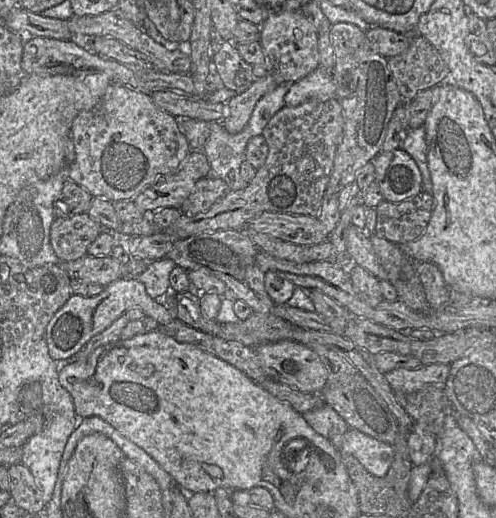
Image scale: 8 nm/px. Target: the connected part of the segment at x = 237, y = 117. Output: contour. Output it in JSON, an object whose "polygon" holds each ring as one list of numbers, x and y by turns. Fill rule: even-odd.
{"polygon":[[267,74,256,78,245,91,236,93,236,96,227,102,229,113,221,120,224,128,231,134,241,132,248,123,256,103,282,82,284,80,281,77]]}

